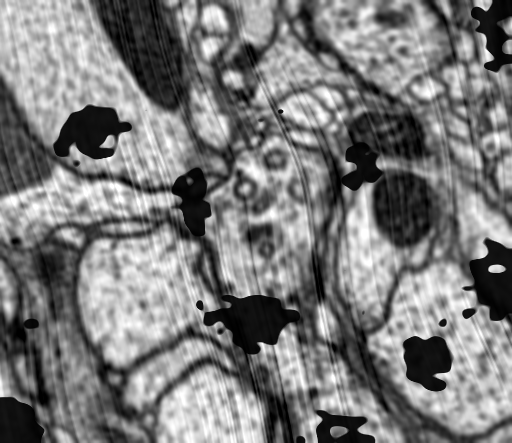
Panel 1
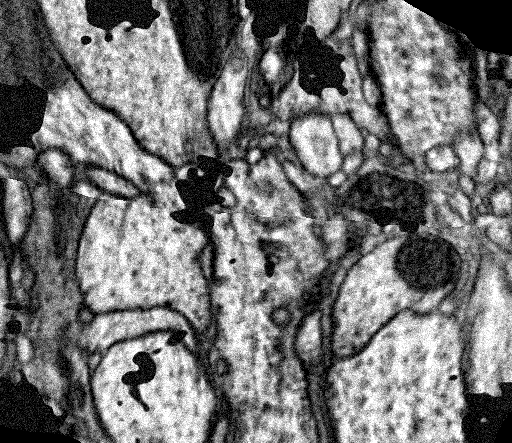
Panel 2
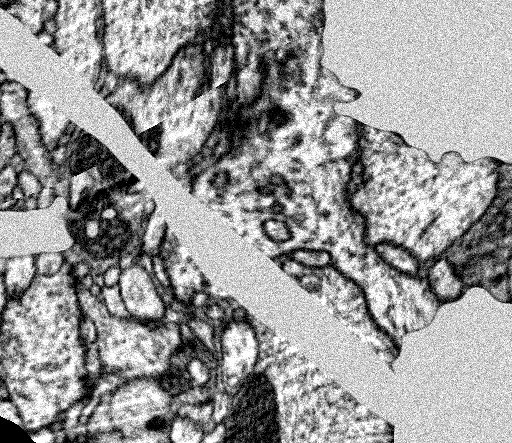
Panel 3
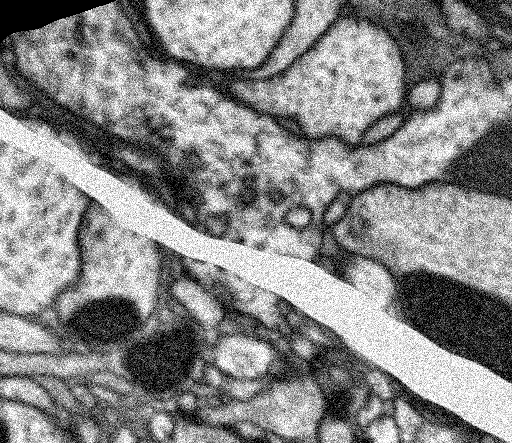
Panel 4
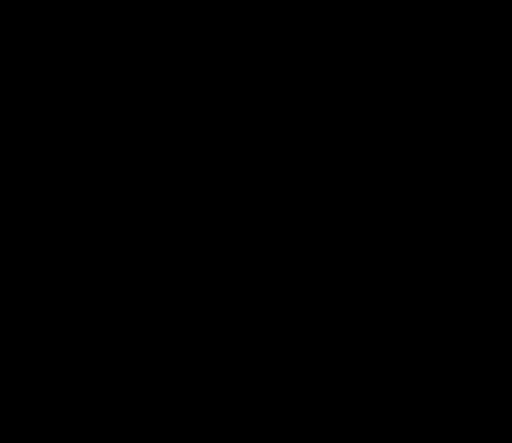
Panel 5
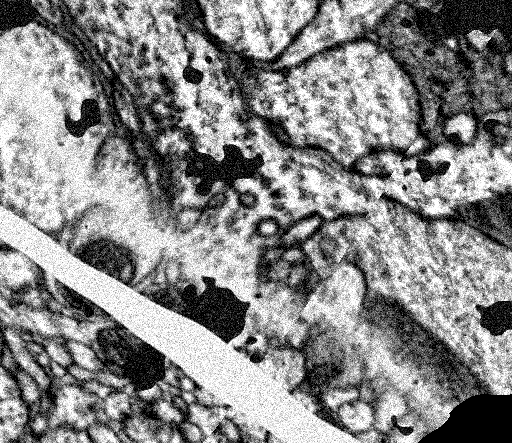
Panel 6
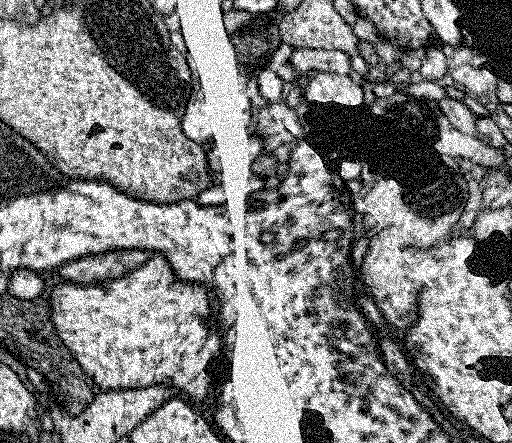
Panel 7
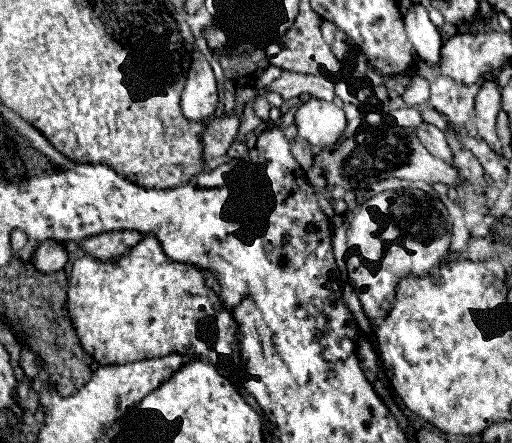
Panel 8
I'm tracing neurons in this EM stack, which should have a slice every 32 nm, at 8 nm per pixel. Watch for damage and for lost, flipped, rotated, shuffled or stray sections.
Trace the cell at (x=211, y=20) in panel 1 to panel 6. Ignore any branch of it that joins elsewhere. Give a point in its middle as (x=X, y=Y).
(x=356, y=416)

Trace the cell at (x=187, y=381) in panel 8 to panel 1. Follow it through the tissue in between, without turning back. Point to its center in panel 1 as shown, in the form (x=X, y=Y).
(x=222, y=433)

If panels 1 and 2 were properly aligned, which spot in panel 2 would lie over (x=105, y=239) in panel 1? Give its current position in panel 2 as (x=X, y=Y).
(x=91, y=187)

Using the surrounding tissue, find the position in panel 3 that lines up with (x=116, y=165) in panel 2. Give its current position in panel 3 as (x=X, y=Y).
(x=387, y=273)

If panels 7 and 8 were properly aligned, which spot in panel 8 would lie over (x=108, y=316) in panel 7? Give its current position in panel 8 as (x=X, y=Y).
(x=115, y=290)

